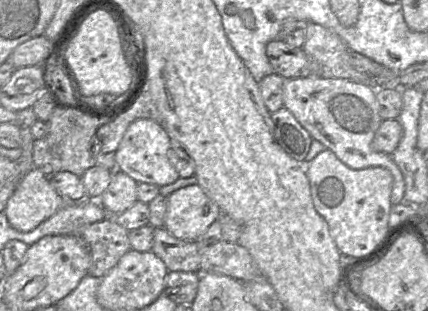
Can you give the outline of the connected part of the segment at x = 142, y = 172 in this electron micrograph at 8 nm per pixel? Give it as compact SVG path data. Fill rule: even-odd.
M147 118L137 119L128 126L117 148L116 169L138 184L147 183L158 187L172 184L180 176L167 157L170 147L171 138L160 123Z

